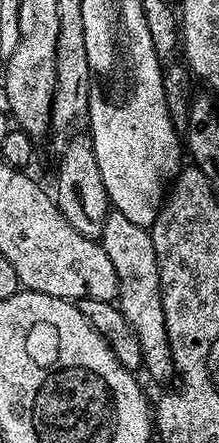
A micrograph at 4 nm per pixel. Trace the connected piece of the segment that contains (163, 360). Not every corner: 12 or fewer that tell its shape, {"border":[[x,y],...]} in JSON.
{"border":[[110,210],[99,236],[143,367],[173,379],[150,228]]}

